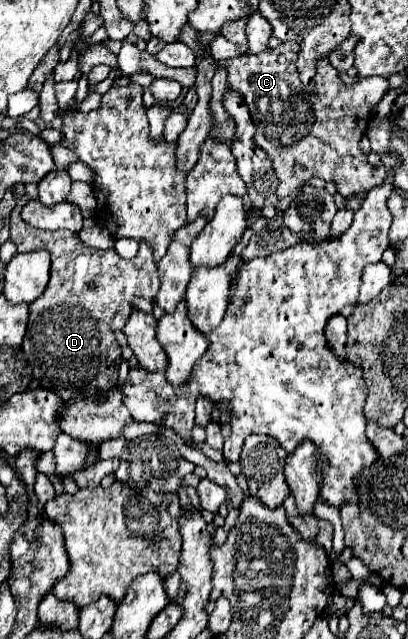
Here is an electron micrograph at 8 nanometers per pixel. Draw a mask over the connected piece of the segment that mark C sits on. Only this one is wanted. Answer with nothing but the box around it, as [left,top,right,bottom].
[215,41,389,199]

